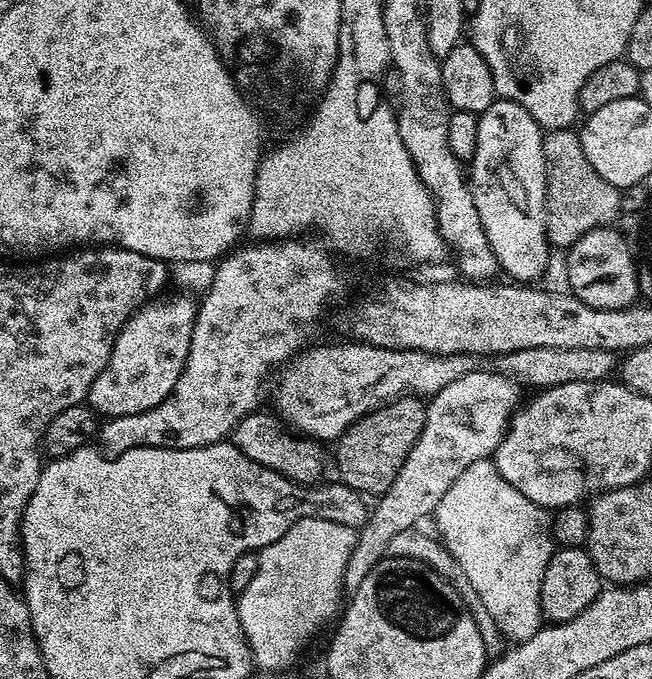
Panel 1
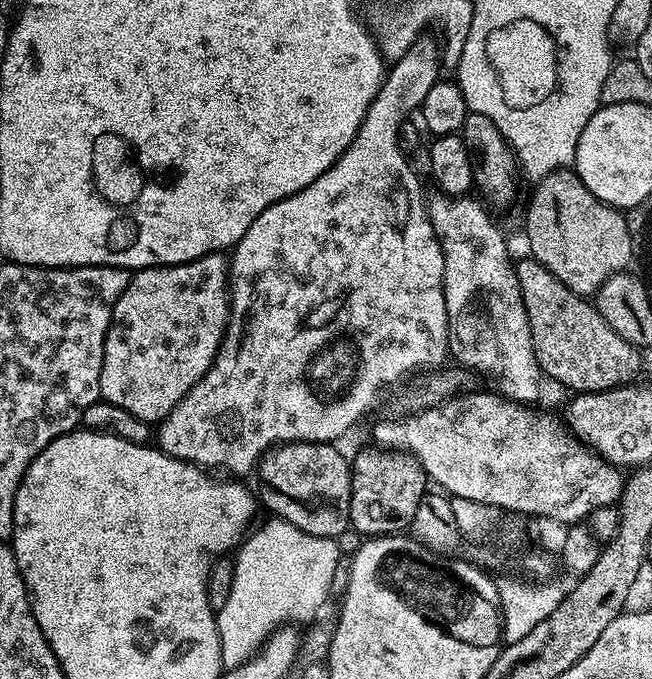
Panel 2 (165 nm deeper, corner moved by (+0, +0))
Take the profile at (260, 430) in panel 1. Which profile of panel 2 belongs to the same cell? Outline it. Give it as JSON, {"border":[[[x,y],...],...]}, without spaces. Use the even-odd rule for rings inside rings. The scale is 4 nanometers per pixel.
{"border":[[[305,440],[281,442],[268,449],[258,461],[260,480],[264,485],[258,488],[258,500],[269,508],[273,517],[290,522],[308,534],[315,536],[343,537],[350,528],[350,498],[352,497],[352,469],[349,457],[336,449],[335,443],[315,444]]]}

